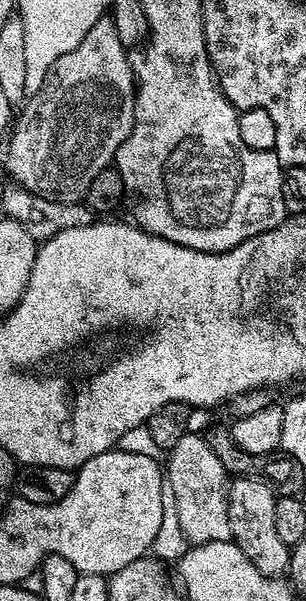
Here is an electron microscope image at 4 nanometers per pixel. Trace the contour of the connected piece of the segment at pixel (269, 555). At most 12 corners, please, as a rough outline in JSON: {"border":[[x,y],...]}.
{"border":[[240,477],[228,487],[231,540],[267,577],[288,572],[274,531],[277,492]]}

